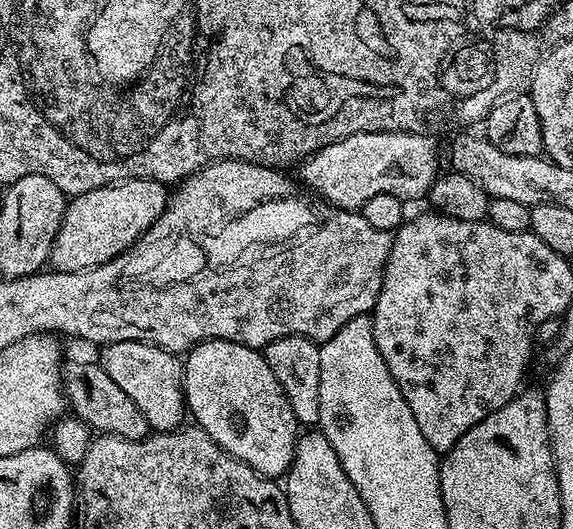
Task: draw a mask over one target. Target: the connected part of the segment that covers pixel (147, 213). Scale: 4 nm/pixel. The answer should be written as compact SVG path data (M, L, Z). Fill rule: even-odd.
M126 179L123 183L111 183L108 187L90 189L75 196L65 206L62 225L48 254L51 270L85 271L118 257L123 251L129 251L142 237L142 233L146 233L146 229L150 229L150 225L154 225L154 221L158 221L161 213L168 208L169 198L169 188L153 179Z

